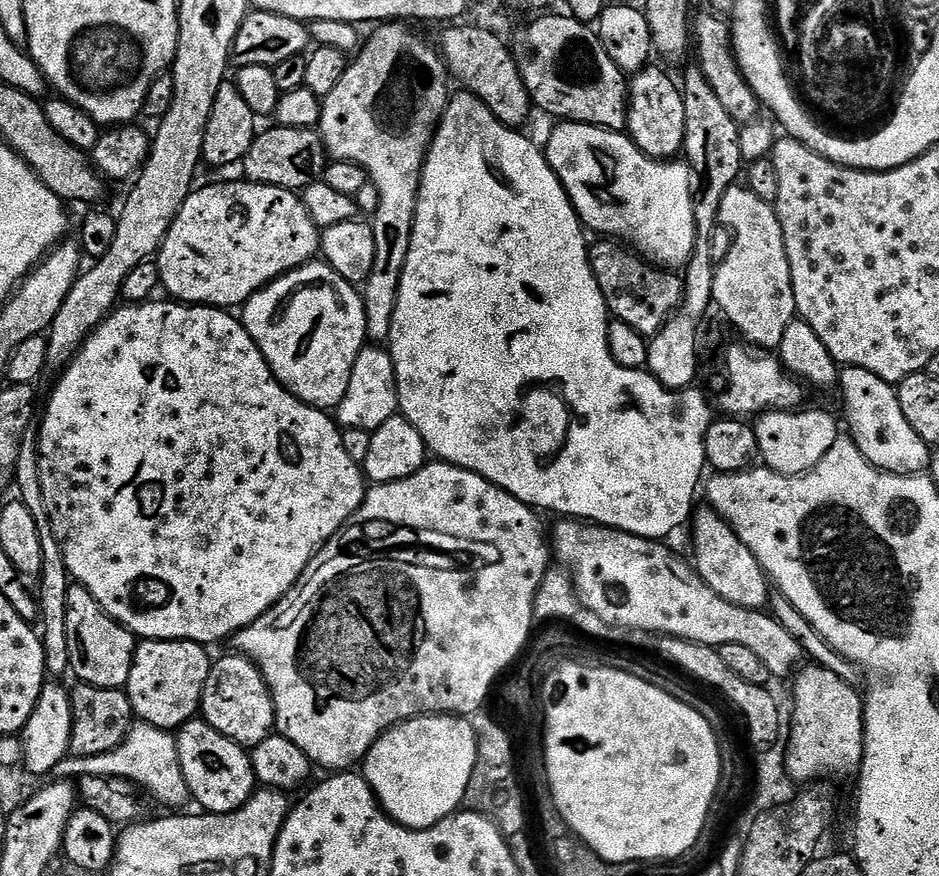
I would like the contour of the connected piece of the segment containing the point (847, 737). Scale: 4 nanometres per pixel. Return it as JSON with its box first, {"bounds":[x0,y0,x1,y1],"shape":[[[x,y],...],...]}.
{"bounds":[785,663,864,782],"shape":[[[809,663],[808,668],[801,667],[795,673],[794,679],[790,684],[790,695],[792,699],[792,721],[790,731],[787,733],[788,740],[786,739],[785,766],[787,768],[787,775],[793,781],[797,780],[812,780],[808,782],[816,782],[824,778],[827,772],[848,772],[851,770],[859,769],[860,764],[864,760],[864,700],[855,691],[857,690],[853,685],[847,684],[842,678],[838,678],[838,674],[834,674],[830,670],[820,667],[818,664]]]}

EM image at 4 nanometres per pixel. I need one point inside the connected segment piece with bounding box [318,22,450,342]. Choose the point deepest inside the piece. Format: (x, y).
(383, 115)

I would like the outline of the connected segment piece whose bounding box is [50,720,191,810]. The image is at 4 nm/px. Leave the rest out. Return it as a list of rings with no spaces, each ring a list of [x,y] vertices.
[[[141,720],[133,723],[131,731],[119,747],[102,755],[69,756],[54,766],[50,776],[56,782],[78,780],[85,776],[119,778],[142,790],[148,790],[156,801],[167,804],[170,810],[181,809],[178,807],[189,803],[191,799],[188,783],[182,774],[175,735],[167,729],[155,727]]]

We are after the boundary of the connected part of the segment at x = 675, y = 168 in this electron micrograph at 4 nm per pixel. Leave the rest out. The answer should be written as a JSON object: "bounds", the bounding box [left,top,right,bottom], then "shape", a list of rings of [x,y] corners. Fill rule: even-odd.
{"bounds":[548,124,696,269],"shape":[[[596,124],[557,125],[548,136],[548,164],[576,207],[581,225],[601,232],[601,237],[615,238],[631,246],[653,266],[683,269],[696,241],[692,172],[687,163],[676,158],[654,160],[624,132],[611,132]]]}

